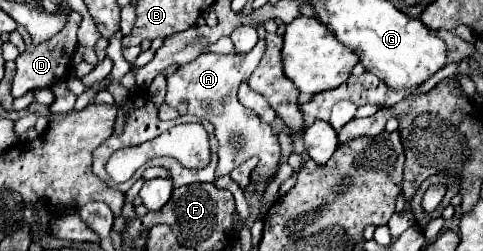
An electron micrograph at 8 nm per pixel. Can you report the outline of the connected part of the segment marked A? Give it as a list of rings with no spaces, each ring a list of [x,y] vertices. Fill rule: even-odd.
[[[258,39],[256,47],[246,55],[218,55],[218,53],[204,53],[196,61],[182,65],[176,73],[168,75],[168,91],[166,103],[174,107],[180,115],[196,115],[208,119],[216,129],[218,139],[218,169],[216,177],[228,175],[234,167],[242,161],[250,159],[252,155],[260,157],[260,171],[264,175],[274,175],[278,169],[280,159],[280,145],[278,137],[272,133],[270,125],[264,123],[252,109],[240,105],[236,91],[242,81],[246,81],[256,65],[264,55],[264,39]]]

